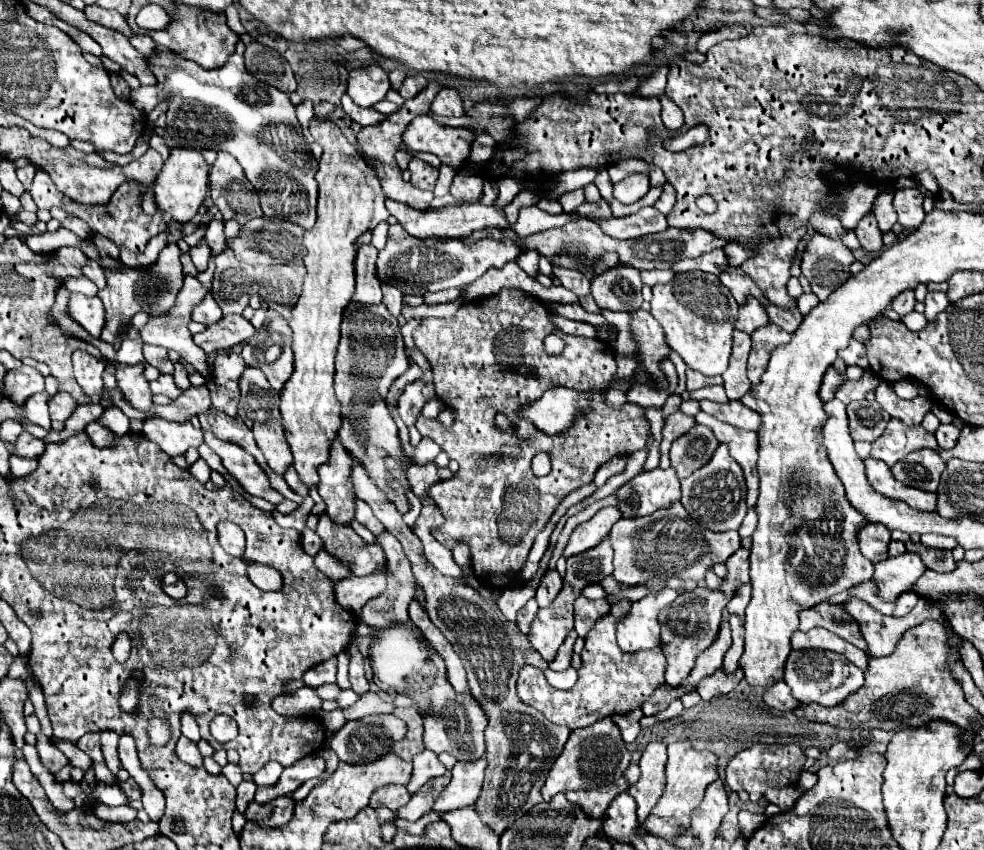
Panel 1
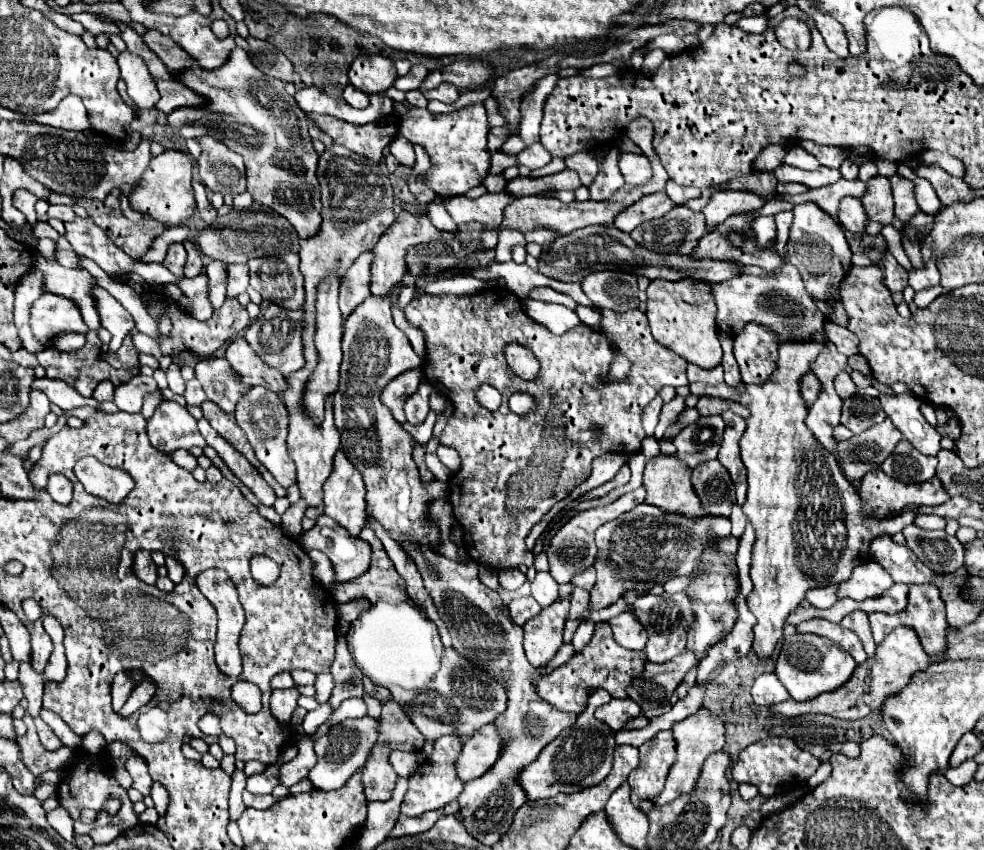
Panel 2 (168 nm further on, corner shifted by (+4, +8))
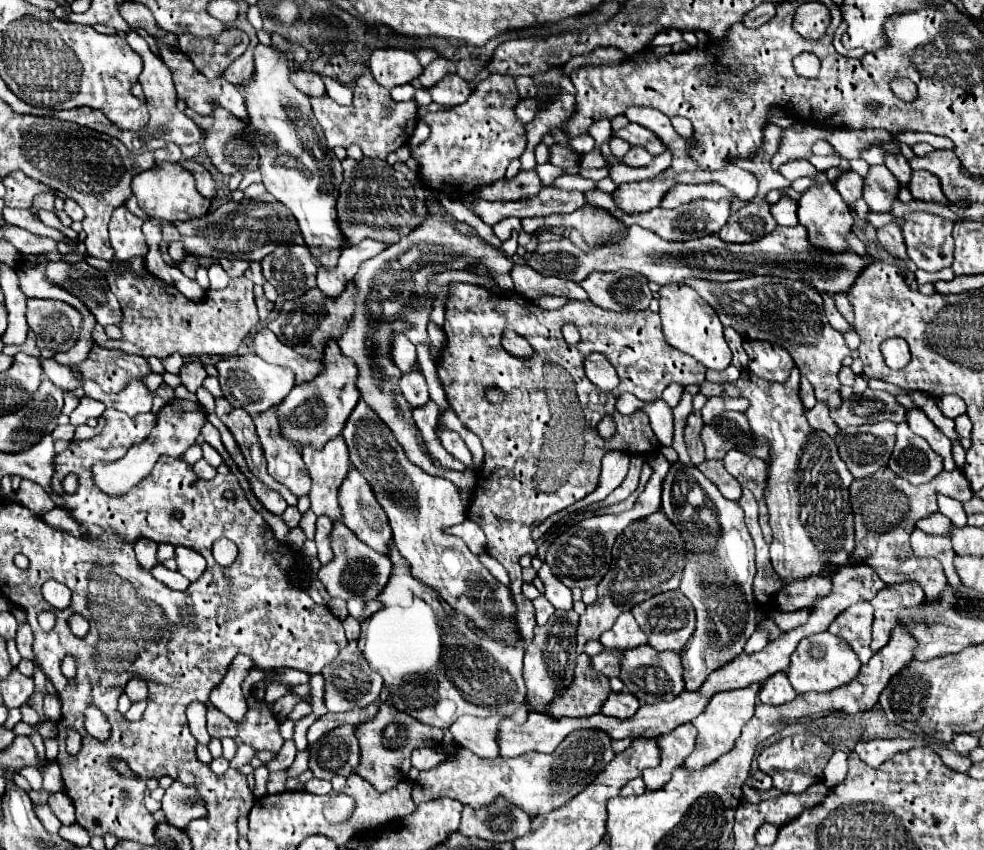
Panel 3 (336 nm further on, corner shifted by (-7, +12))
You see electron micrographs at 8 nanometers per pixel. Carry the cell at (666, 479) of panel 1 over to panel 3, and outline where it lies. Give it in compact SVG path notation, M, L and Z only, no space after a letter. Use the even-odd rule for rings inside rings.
M677 461L671 463L663 479L663 513L683 531L687 547L687 565L679 591L689 597L697 611L697 629L681 651L685 667L685 690L696 691L705 677L743 653L747 639L757 629L757 603L753 597L755 547L743 521L739 503L729 501L695 467Z

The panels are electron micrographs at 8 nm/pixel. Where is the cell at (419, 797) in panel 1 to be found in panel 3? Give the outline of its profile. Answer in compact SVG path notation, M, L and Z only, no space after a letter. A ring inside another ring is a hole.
M573 731L551 755L535 751L513 759L481 759L469 749L459 747L455 751L455 759L447 759L439 763L439 767L417 775L413 785L413 801L423 803L445 795L477 809L493 803L495 797L501 795L535 817L565 805L571 797L581 793L615 757L611 743L613 739L603 735L603 731Z

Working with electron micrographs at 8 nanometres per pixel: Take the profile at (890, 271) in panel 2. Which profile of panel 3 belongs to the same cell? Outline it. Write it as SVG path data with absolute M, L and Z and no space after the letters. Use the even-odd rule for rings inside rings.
M889 223L889 225L881 227L881 229L877 229L877 239L885 247L885 251L889 251L891 255L905 261L905 265L907 265L907 269L911 273L917 271L917 267L911 263L911 259L907 259L907 253L905 253L907 247L903 247L903 233L901 233L901 227L897 223Z

